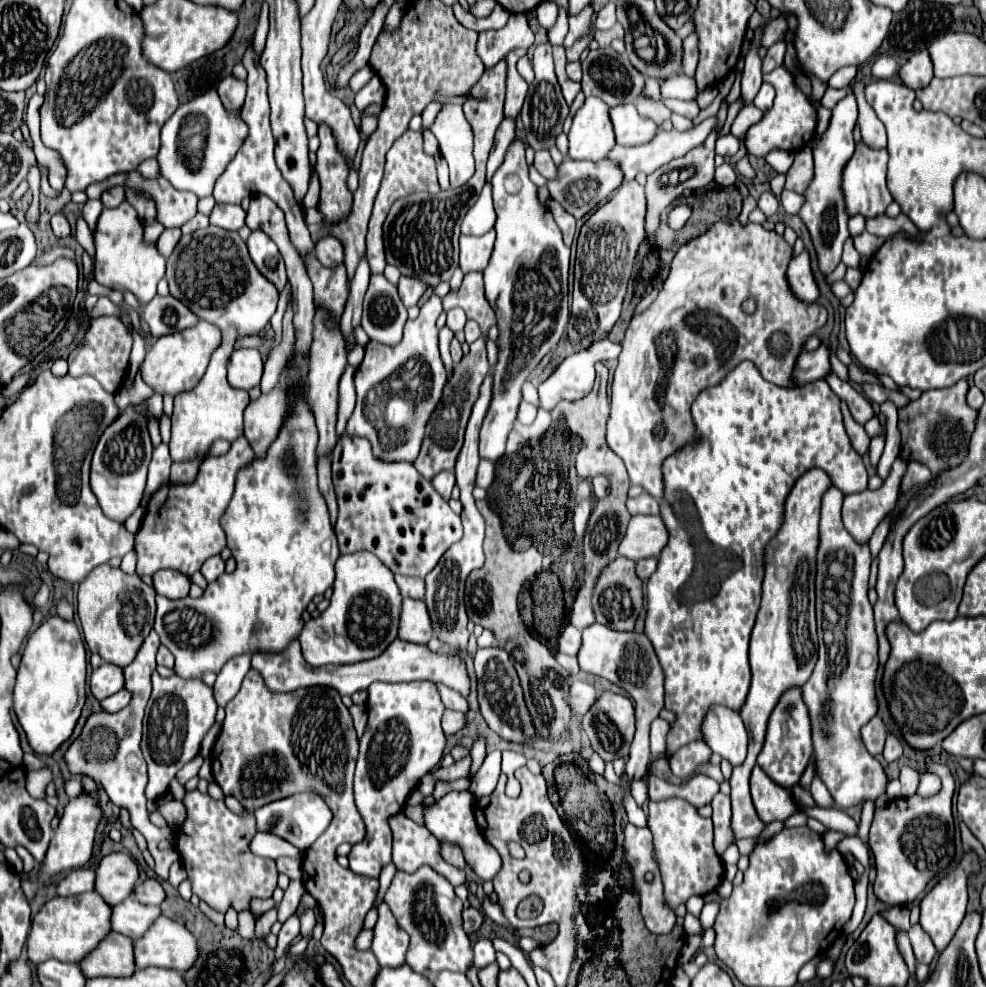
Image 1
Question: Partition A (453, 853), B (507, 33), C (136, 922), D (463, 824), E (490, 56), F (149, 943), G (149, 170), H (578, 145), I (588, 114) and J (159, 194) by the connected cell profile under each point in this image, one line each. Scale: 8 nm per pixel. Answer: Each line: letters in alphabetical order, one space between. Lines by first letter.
A
B E
C
D
F
G
H I
J

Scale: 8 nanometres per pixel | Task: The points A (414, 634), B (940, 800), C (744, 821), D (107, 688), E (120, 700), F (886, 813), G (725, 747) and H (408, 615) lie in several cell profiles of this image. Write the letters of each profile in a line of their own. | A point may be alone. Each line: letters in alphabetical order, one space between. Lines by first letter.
A H
B F
C
D
E
G

